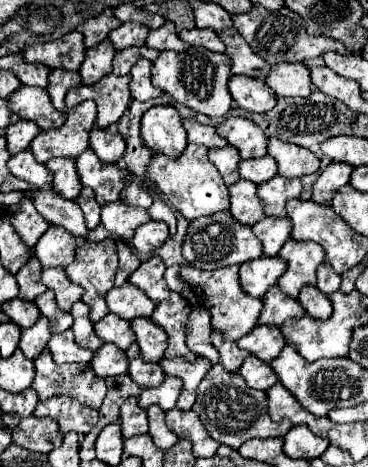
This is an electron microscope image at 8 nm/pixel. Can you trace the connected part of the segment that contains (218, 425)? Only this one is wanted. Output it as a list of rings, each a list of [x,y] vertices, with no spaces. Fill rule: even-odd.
[[[215,364],[207,376],[199,384],[197,402],[193,404],[193,412],[201,418],[205,430],[219,444],[227,444],[231,448],[239,448],[243,442],[251,438],[273,438],[285,436],[291,428],[289,420],[273,422],[267,414],[267,394],[261,390],[253,390],[241,380],[237,372],[225,372],[221,364]]]

